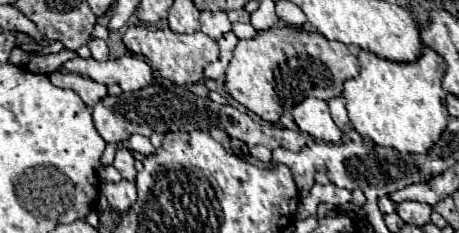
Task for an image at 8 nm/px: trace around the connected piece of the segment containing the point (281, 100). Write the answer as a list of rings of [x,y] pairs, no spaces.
[[[278,24],[266,32],[258,32],[252,40],[236,44],[226,70],[224,90],[262,120],[276,124],[278,116],[308,96],[320,100],[340,96],[344,82],[356,78],[358,70],[356,54],[342,42],[330,42],[316,30],[294,32],[286,24]]]

